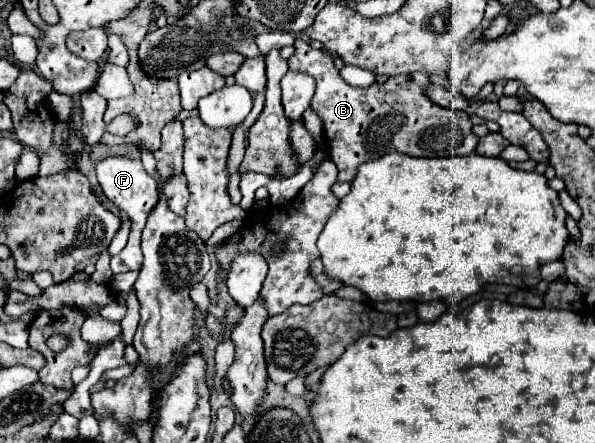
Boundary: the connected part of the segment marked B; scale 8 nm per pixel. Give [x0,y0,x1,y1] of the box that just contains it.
[288,37,478,181]

